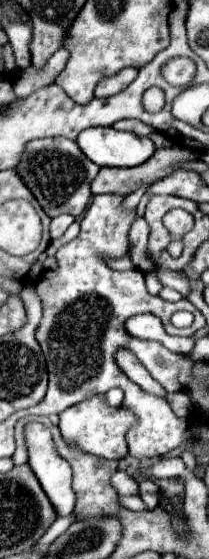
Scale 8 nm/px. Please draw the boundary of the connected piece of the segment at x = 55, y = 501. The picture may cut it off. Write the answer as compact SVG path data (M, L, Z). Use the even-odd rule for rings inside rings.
M42 423L28 427L26 443L30 451L28 465L38 477L58 515L72 513L76 505L76 493L72 491L72 467L56 453L48 427Z

